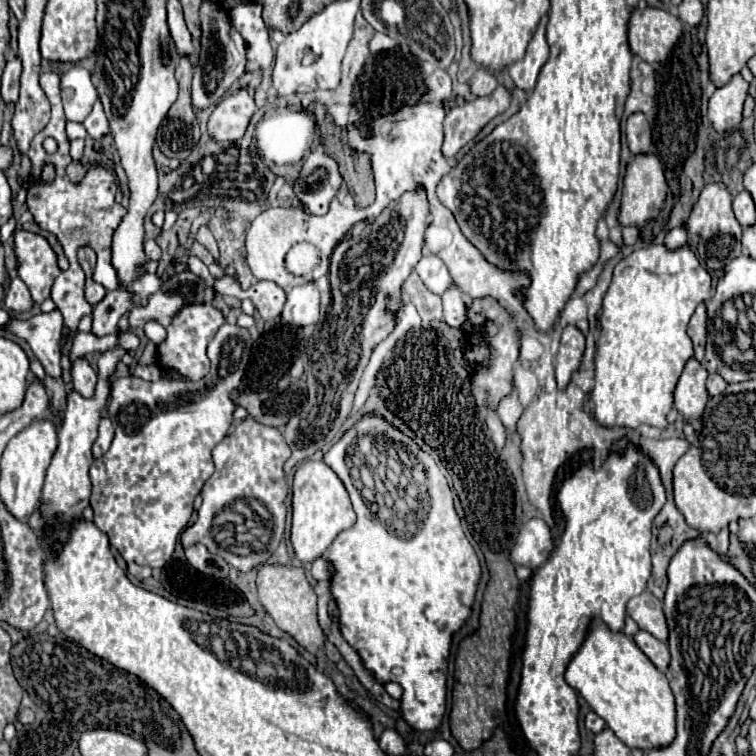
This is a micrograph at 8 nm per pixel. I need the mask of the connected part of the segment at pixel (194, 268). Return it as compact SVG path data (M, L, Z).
M189 256L189 260L187 260L187 266L189 266L189 270L193 272L193 274L197 274L197 276L209 276L209 270L207 270L207 266L197 258L197 256Z

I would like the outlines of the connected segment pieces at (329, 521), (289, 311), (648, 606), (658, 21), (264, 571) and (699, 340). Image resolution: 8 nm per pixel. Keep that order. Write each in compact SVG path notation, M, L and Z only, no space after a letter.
M307 460L299 466L293 480L293 528L291 528L291 544L295 556L301 562L317 560L325 548L337 538L339 532L351 528L357 516L353 512L349 494L339 480L339 476L325 464Z
M307 282L295 286L287 294L281 318L285 324L295 324L295 326L315 324L319 320L319 284Z
M643 592L635 598L631 598L627 604L627 614L639 624L641 630L647 630L657 640L667 642L669 628L665 622L663 604L651 592Z
M635 8L629 18L631 52L649 64L665 62L681 44L681 36L681 20L661 8Z
M263 564L257 572L257 594L259 594L259 602L263 604L267 614L275 620L275 624L283 632L291 634L299 646L303 646L311 654L323 650L325 636L317 624L317 596L313 596L313 588L305 578L303 568Z
M703 302L697 306L695 314L689 320L689 336L695 344L695 358L703 360L705 338L707 338L707 314L705 314L705 304Z

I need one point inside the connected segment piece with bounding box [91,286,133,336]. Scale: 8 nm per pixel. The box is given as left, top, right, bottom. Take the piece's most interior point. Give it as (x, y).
(106, 314)

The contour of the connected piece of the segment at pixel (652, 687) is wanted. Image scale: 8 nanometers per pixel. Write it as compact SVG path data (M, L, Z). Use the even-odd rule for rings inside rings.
M595 620L589 634L567 666L565 680L589 702L615 736L629 748L653 750L675 738L675 700L663 672L623 632L611 632Z

